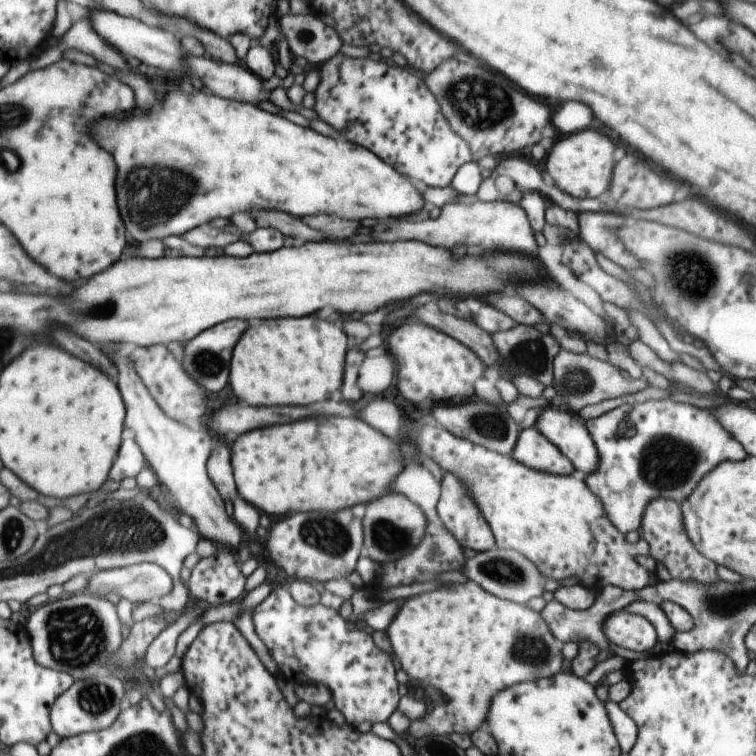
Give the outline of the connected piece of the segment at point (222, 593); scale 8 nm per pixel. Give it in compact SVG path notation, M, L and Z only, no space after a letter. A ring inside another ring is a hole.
M216 545L218 551L202 558L192 569L187 588L199 601L211 604L225 604L223 600L241 598L243 594L243 572L235 562L233 552Z

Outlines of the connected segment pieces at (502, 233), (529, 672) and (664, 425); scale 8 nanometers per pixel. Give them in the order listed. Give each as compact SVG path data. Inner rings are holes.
M459 194L451 202L440 208L440 214L435 219L419 220L419 222L391 222L379 224L373 228L373 238L381 242L393 240L419 240L423 244L435 248L451 250L457 244L465 248L477 248L475 254L481 256L483 252L515 252L523 256L535 258L537 246L533 239L533 230L529 226L525 212L518 203L512 202L469 202L467 195Z
M451 581L449 586L445 584L427 594L406 598L384 630L392 653L397 657L399 668L408 678L431 684L447 698L441 708L437 706L431 712L423 714L423 718L409 722L407 730L412 738L432 735L446 737L450 732L471 734L486 721L485 712L489 712L491 707L489 700L493 694L496 697L501 688L521 680L553 676L553 672L561 668L562 642L551 636L552 631L547 630L547 625L538 612L519 603L499 600L496 595L491 596L484 588L471 581L461 584Z
M669 397L633 404L624 403L584 422L588 434L599 449L599 468L584 476L589 490L604 504L605 515L624 536L636 531L645 509L657 498L679 502L692 496L695 486L721 462L741 462L749 454L743 444L719 423L712 412L692 404L675 402Z

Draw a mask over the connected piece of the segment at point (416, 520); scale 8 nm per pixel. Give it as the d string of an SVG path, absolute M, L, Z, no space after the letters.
M387 494L385 498L377 498L377 502L369 502L365 506L365 556L378 564L392 564L403 554L409 554L425 534L426 513L424 508L415 506L402 494Z

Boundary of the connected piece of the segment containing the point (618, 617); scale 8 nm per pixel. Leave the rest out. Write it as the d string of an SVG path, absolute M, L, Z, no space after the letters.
M627 610L610 612L602 622L605 638L621 648L635 652L647 652L657 640L656 629L641 615L631 614Z

